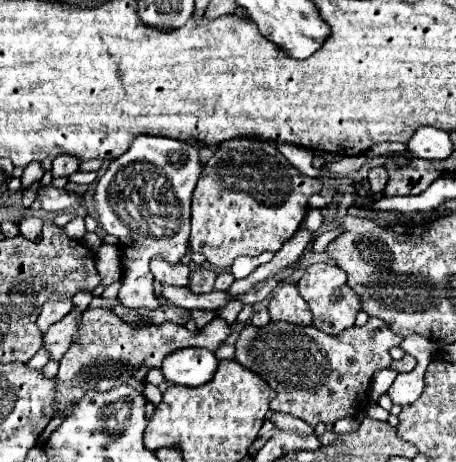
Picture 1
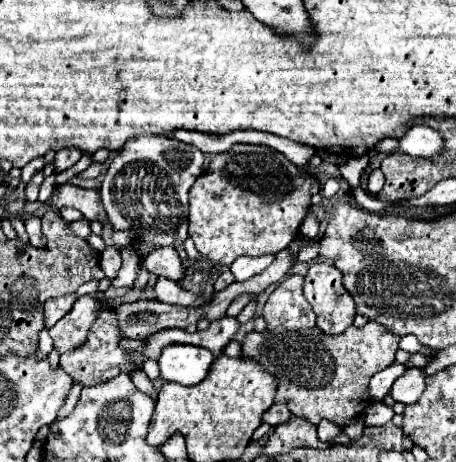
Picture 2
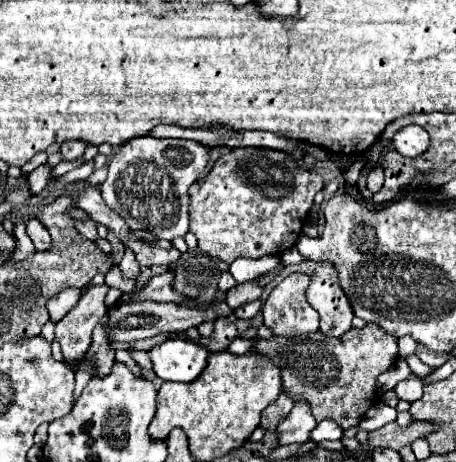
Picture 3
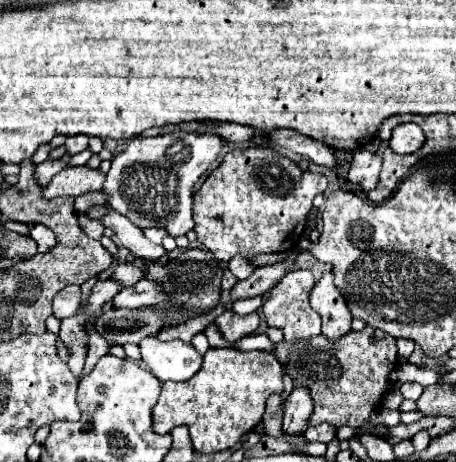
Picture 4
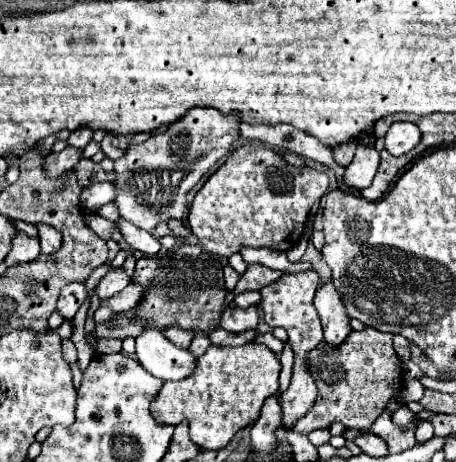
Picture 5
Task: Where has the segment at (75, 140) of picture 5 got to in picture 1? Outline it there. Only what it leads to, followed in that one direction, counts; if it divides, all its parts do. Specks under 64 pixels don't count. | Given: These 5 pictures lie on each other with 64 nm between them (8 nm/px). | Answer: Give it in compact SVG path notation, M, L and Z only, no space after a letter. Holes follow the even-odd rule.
M60 156L54 160L52 164L52 176L54 178L60 178L60 176L70 176L78 170L78 164L80 160L78 158L72 158L72 156Z

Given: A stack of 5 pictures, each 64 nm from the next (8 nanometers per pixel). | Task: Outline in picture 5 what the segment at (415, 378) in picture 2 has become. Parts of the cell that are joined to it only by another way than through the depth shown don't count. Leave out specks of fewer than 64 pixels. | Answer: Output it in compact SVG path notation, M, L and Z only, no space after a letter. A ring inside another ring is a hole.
M407 380L403 382L400 392L402 392L404 402L412 402L412 400L418 402L424 394L424 386L419 380Z

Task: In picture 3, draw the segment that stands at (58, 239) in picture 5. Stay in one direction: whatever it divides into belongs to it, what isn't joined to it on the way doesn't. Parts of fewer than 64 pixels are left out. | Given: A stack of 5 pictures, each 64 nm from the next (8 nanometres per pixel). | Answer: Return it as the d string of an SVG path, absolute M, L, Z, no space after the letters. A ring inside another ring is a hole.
M30 218L30 220L26 222L26 230L28 230L28 236L32 238L32 242L34 242L36 250L46 250L46 248L50 248L50 246L52 246L50 234L48 234L48 230L40 224L40 220Z

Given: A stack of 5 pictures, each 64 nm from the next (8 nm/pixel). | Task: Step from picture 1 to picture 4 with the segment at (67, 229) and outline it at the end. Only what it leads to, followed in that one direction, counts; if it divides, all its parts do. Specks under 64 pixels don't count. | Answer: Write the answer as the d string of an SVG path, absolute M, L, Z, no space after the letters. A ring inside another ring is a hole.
M80 214L80 216L78 216L78 220L80 220L82 230L84 230L90 238L94 238L94 240L100 240L100 238L102 238L104 226L102 226L102 222L100 222L100 220L90 220L90 218L86 218L84 214Z

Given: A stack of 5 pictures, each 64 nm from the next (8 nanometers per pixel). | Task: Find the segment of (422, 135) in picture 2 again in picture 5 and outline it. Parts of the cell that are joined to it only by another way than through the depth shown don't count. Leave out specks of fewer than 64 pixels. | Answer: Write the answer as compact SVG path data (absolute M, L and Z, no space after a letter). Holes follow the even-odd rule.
M396 122L390 126L384 142L386 142L386 150L394 156L402 156L406 152L410 152L418 142L420 142L422 132L418 130L416 124L412 122Z

